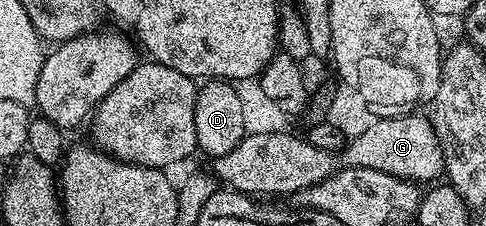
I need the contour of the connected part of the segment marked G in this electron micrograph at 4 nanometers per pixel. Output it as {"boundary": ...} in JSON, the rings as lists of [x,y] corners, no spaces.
{"boundary":[[[421,112],[396,115],[393,118],[376,117],[371,128],[354,137],[351,144],[353,154],[357,157],[354,158],[356,165],[375,168],[375,172],[387,172],[418,184],[436,183],[445,173],[445,157],[436,128]]]}

